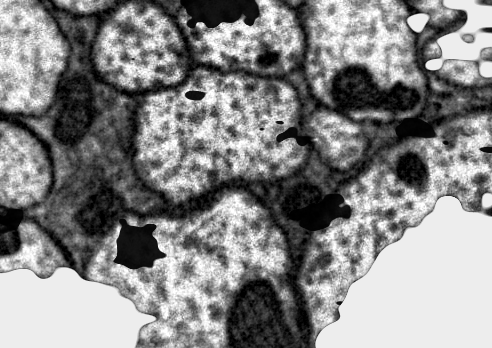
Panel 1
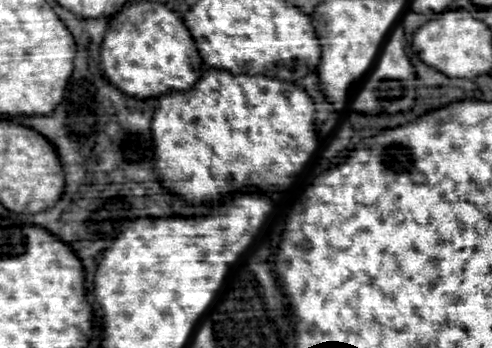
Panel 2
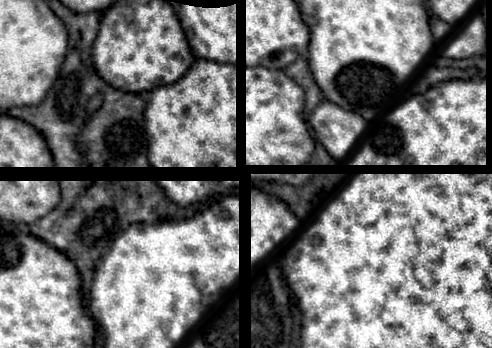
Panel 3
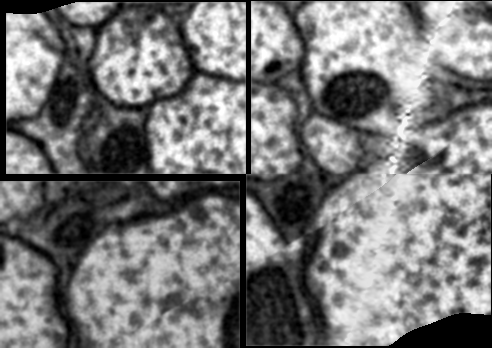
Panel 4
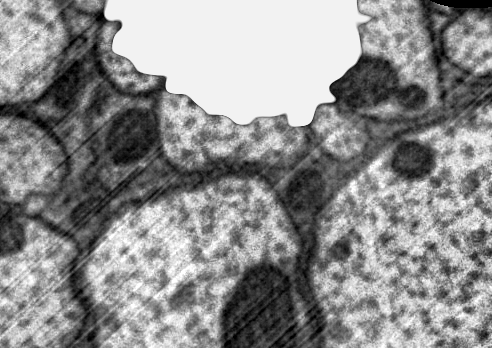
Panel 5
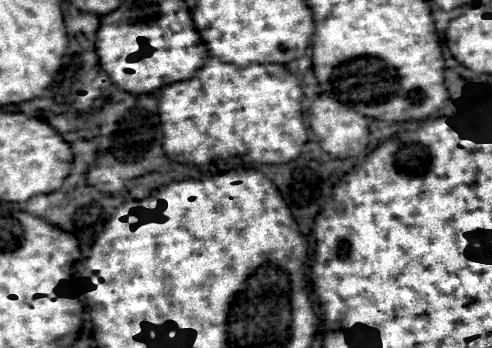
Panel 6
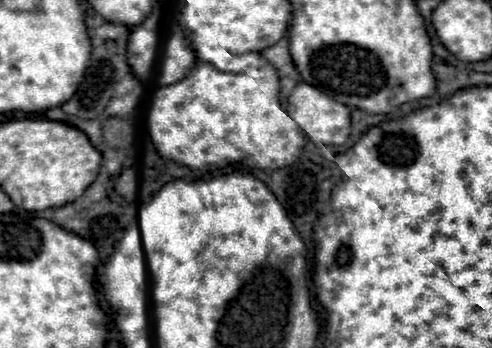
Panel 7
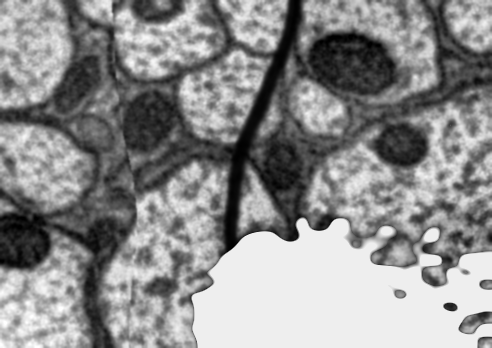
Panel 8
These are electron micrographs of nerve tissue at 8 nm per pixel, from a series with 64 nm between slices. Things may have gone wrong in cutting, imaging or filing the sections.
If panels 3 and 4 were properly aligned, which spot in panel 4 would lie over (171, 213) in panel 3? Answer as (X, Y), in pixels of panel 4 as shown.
(149, 214)

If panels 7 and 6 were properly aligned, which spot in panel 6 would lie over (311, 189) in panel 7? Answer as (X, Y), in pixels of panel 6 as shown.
(314, 181)

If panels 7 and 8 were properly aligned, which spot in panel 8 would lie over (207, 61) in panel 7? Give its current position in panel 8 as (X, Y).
(235, 44)

